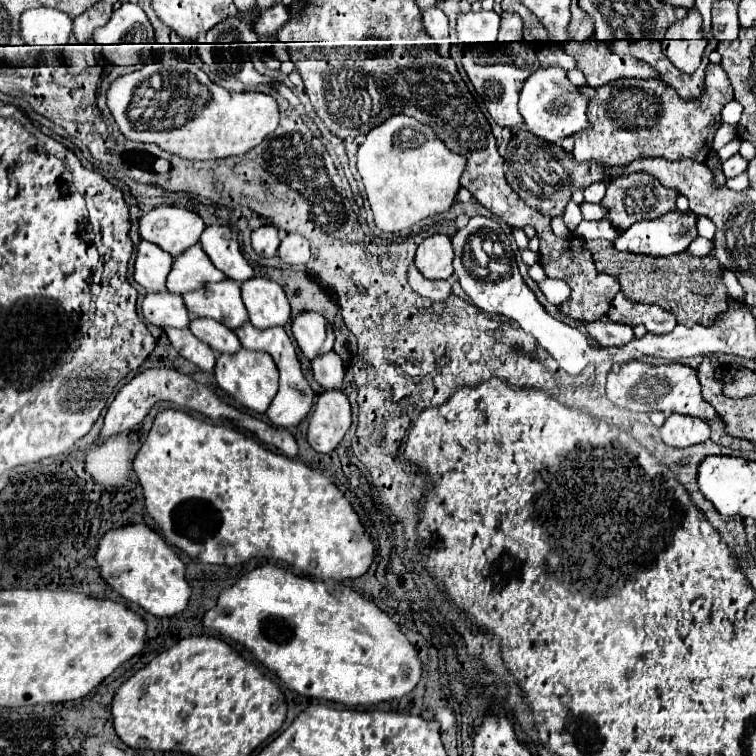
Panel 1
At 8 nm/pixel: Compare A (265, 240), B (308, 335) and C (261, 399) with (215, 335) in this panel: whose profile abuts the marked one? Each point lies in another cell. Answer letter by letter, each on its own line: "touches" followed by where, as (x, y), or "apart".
A: apart
B: apart
C: touches (229, 352)

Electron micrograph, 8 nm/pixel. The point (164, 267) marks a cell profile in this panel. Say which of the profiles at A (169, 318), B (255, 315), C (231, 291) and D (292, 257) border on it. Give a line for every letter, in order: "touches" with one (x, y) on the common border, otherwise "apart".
A: touches (156, 291)
B: apart
C: apart
D: apart

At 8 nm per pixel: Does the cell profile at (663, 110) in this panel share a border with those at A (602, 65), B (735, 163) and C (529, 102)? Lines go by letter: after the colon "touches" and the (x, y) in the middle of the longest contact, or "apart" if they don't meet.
A: touches (623, 78)
B: apart
C: touches (586, 111)

